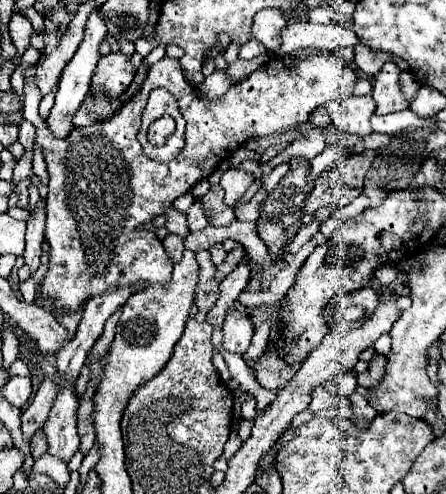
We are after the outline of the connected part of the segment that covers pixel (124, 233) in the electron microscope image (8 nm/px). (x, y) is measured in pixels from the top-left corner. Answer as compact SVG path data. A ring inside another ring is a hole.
M332 54L310 56L310 58L292 58L292 56L276 56L266 62L264 68L252 72L246 80L228 88L222 98L206 102L194 86L190 86L182 74L180 62L176 58L164 56L154 66L148 68L148 76L144 80L142 90L126 102L112 118L104 122L96 122L88 128L74 128L72 134L64 140L54 138L50 128L44 124L42 116L38 114L38 104L42 94L36 90L36 82L32 82L36 64L24 70L24 118L36 126L36 142L44 148L44 158L48 164L48 196L46 196L46 242L50 244L50 264L48 274L40 284L40 298L36 300L44 310L62 310L74 312L80 308L84 300L92 296L104 294L106 290L118 286L132 286L136 292L152 286L152 284L168 284L172 278L172 262L168 260L162 242L140 224L152 222L154 216L162 214L166 206L170 206L178 196L188 192L198 180L208 178L222 160L228 160L230 154L242 146L250 138L270 136L288 132L304 122L308 116L322 104L334 98L346 98L352 94L356 84L356 74L340 62L340 58ZM166 88L180 104L180 112L186 120L186 146L178 158L170 164L156 164L142 152L138 142L140 118L146 106L146 98L150 90Z

